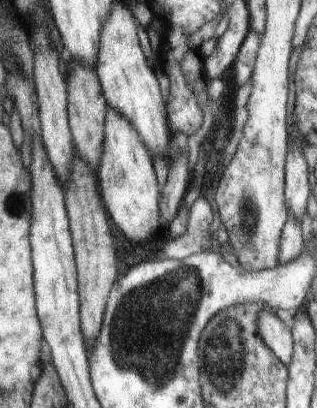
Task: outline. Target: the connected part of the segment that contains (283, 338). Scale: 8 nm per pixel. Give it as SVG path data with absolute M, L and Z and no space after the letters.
M266 307L260 315L260 335L264 335L266 345L276 351L276 355L286 363L294 363L296 355L296 339L294 339L294 325L284 323L274 309Z

